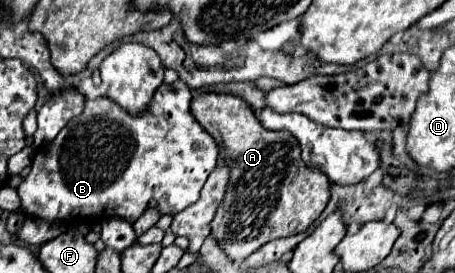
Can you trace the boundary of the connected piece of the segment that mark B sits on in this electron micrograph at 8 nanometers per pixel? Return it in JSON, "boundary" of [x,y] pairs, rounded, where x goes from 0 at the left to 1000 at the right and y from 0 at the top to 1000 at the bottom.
{"boundary":[[[380,297],[376,311],[358,304],[336,363],[332,399],[292,429],[235,355],[191,363],[187,407],[156,436],[152,458],[99,538],[90,538],[77,575],[59,648],[37,685],[37,707],[51,744],[51,773],[68,795],[99,810],[147,810],[165,817],[182,795],[182,810],[200,788],[218,788],[222,802],[266,795],[284,817],[323,766],[332,736],[345,744],[354,780],[385,788],[429,744],[437,729],[437,700],[455,663],[459,634],[473,619],[481,546],[468,502],[429,443],[415,407],[420,326],[402,311],[402,297]]]}

